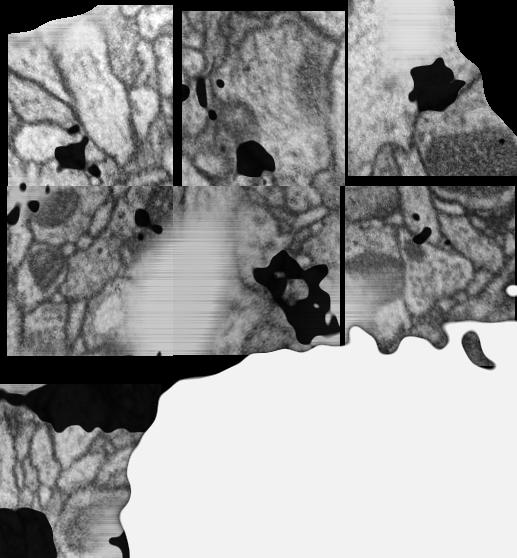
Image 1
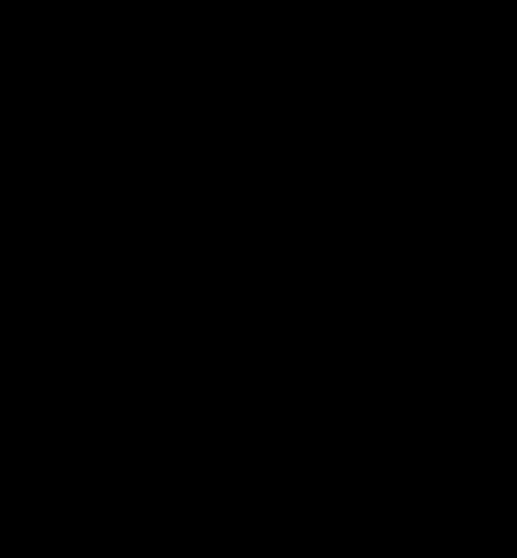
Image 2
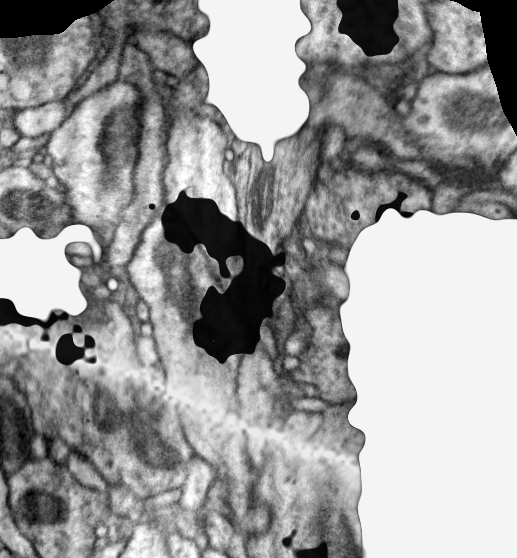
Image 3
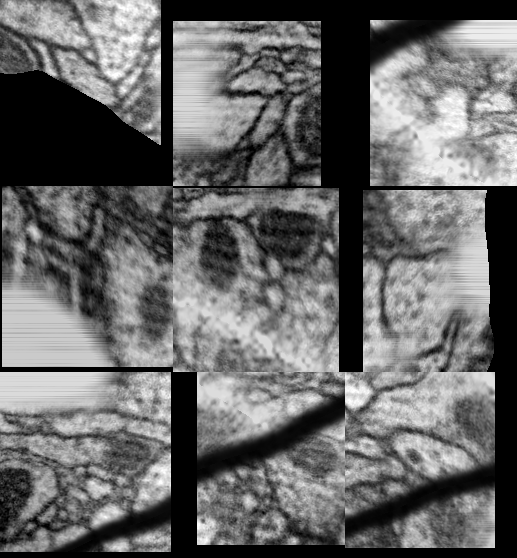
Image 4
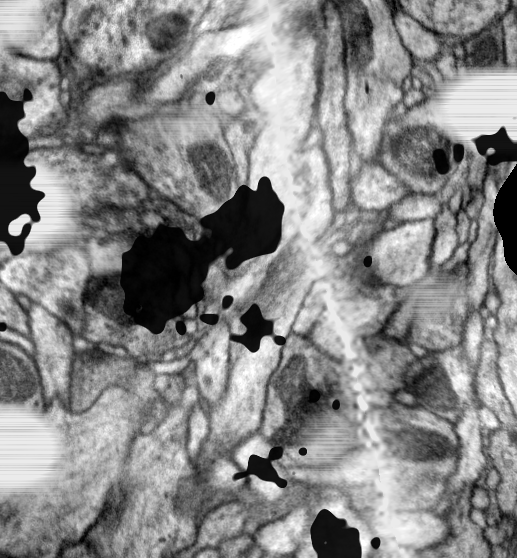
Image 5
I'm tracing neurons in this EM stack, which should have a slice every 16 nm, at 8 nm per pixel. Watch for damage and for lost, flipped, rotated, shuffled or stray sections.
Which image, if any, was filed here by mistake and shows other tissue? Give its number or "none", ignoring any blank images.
none

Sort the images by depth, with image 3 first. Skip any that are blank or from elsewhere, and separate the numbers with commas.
3, 1, 5, 4

